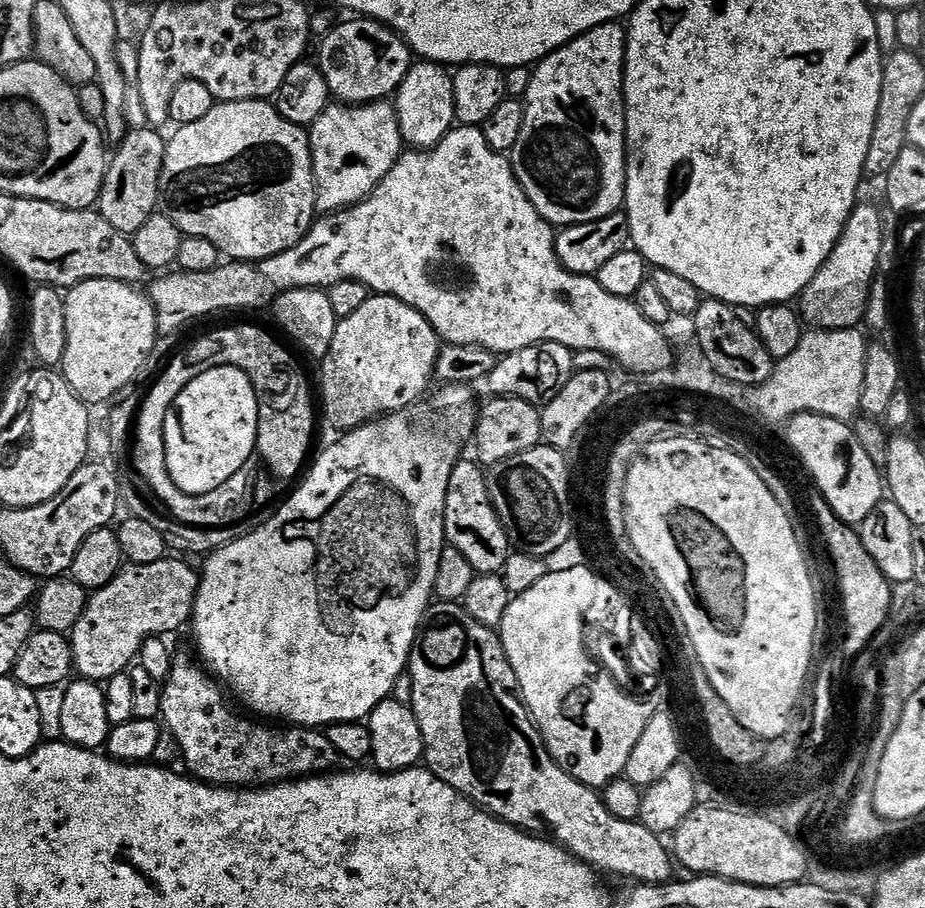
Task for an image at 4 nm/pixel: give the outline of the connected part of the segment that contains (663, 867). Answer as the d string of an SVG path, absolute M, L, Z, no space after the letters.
M437 601L429 605L417 629L408 671L414 685L410 707L422 731L424 764L440 781L516 828L533 834L550 829L561 847L601 873L613 872L625 876L625 881L641 884L664 884L673 879L673 857L657 833L639 820L614 818L595 789L578 782L554 762L519 697L517 675L495 629L475 621L461 603Z

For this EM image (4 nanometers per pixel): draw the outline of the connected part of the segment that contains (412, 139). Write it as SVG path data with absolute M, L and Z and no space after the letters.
M431 62L413 63L406 78L395 93L394 107L400 123L400 135L405 145L416 150L433 148L457 123L454 106L454 86L447 67Z

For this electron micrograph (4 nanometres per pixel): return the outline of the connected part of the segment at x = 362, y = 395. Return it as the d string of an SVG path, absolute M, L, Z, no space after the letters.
M369 295L356 313L337 323L334 342L330 342L330 350L322 357L318 396L324 399L325 418L339 430L351 430L423 401L427 388L434 384L441 347L442 341L434 326L430 326L414 306L406 306L406 302L393 296Z

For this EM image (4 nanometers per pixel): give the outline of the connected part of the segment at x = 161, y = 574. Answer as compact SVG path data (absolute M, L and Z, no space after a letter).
M163 558L150 562L149 565L125 563L110 583L95 589L89 595L86 610L70 633L72 667L83 679L106 682L110 678L127 673L130 665L139 657L140 647L149 636L167 637L167 632L176 632L183 624L185 627L191 621L200 577L197 570L186 566L183 558L170 559Z

